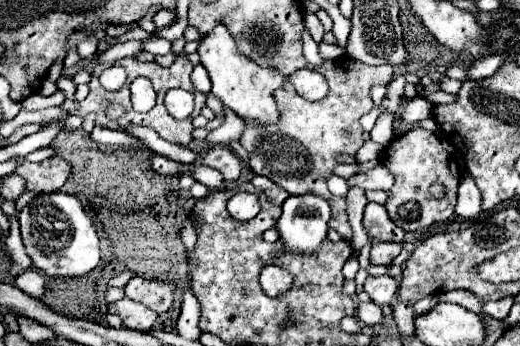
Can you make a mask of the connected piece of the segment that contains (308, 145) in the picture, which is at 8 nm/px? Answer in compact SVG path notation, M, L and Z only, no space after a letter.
M342 58L342 62L326 62L318 68L318 72L328 80L330 86L330 92L324 100L308 102L296 94L290 82L286 82L286 86L274 92L280 110L280 122L264 128L258 128L256 124L252 126L248 122L240 144L250 154L250 166L254 174L268 176L272 182L276 182L288 194L294 196L312 192L326 198L332 208L330 228L336 230L344 240L352 240L352 228L346 214L346 198L332 196L326 186L326 180L334 174L332 170L338 166L338 156L356 156L358 148L364 144L358 120L372 108L370 86L388 84L394 70L388 64L368 66L350 58Z

